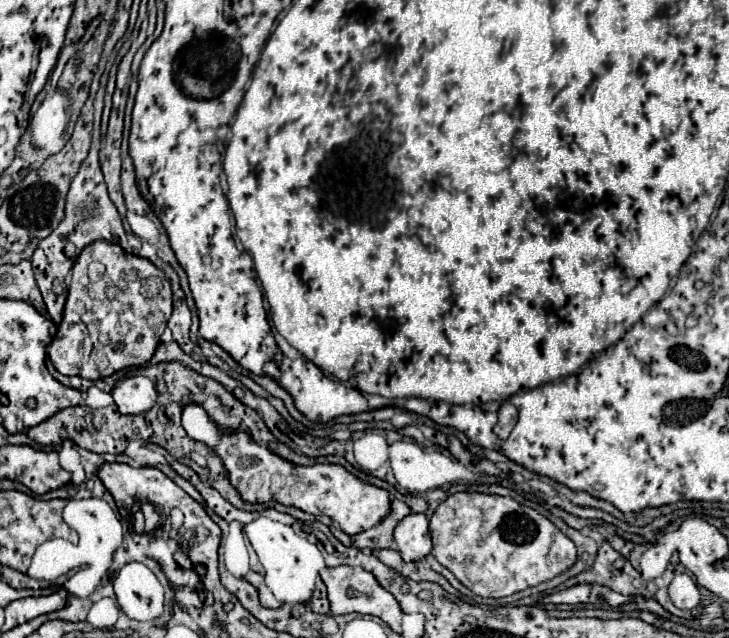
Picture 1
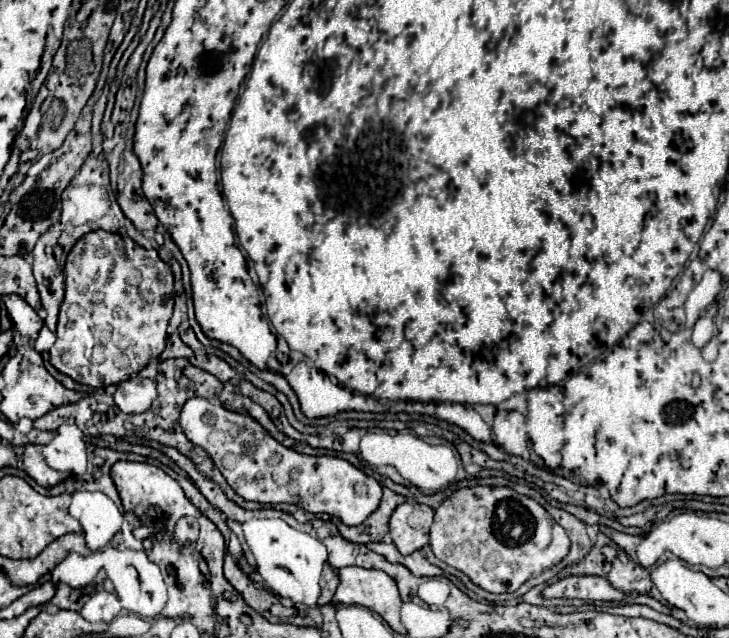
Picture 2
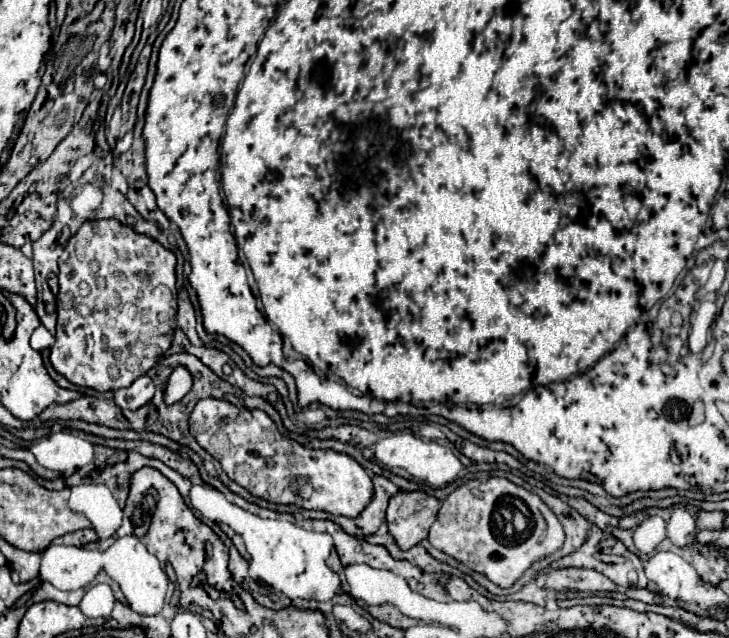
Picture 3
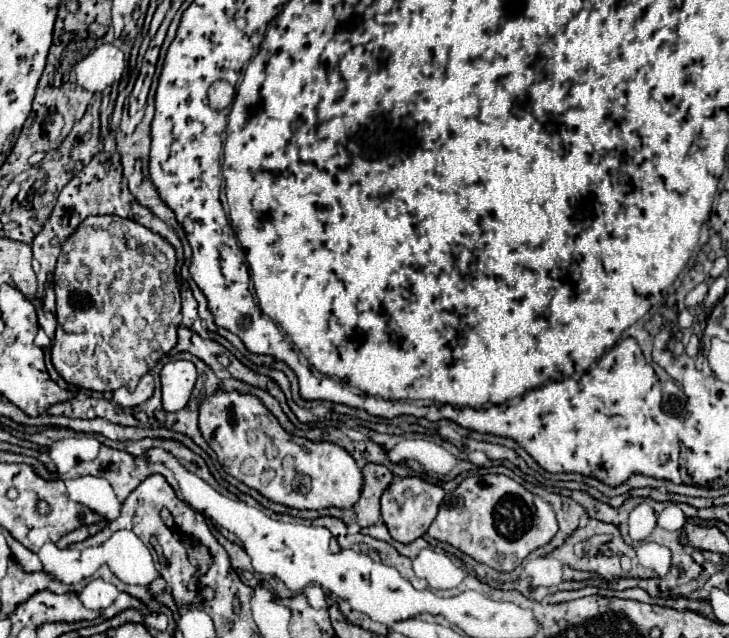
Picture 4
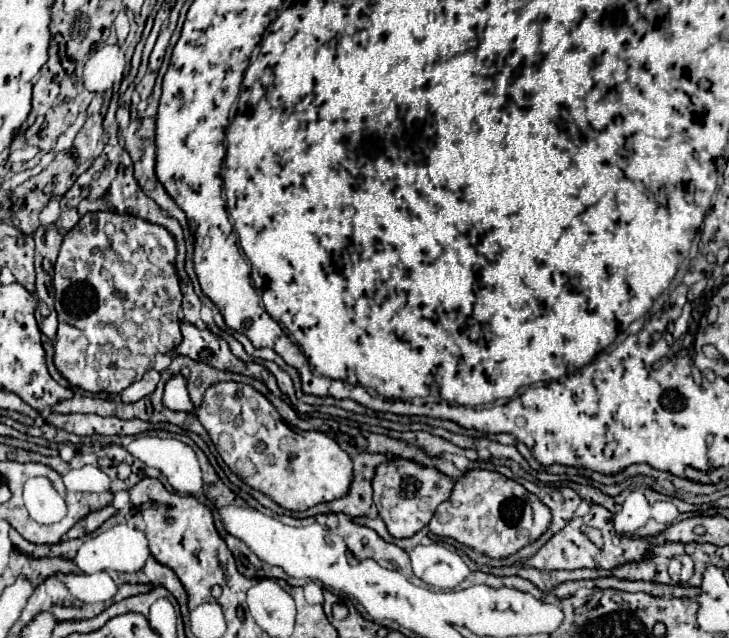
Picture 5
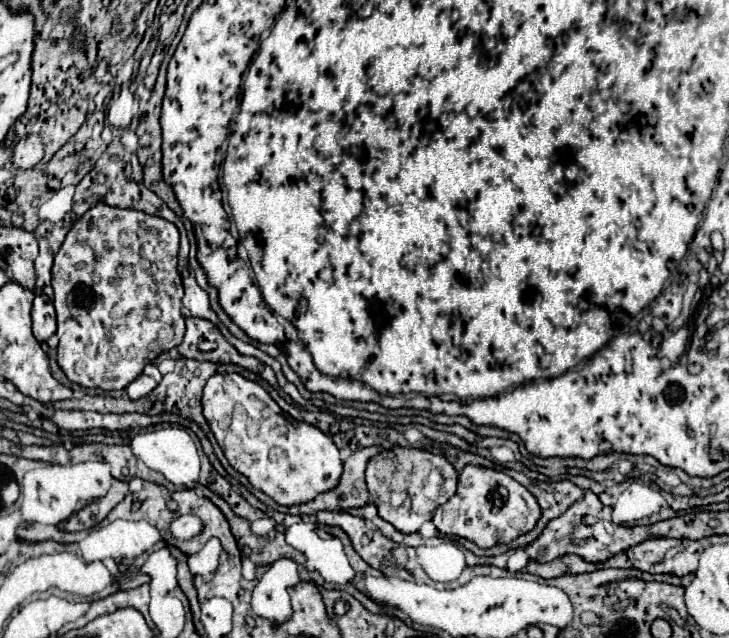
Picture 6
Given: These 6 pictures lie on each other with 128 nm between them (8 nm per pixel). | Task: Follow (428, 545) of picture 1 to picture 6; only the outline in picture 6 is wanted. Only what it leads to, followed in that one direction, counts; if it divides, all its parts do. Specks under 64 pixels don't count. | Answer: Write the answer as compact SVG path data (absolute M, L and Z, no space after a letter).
M392 446L368 462L366 484L378 514L398 532L412 534L418 532L424 522L432 520L434 510L440 504L456 494L458 472L444 456L436 456L428 450Z

